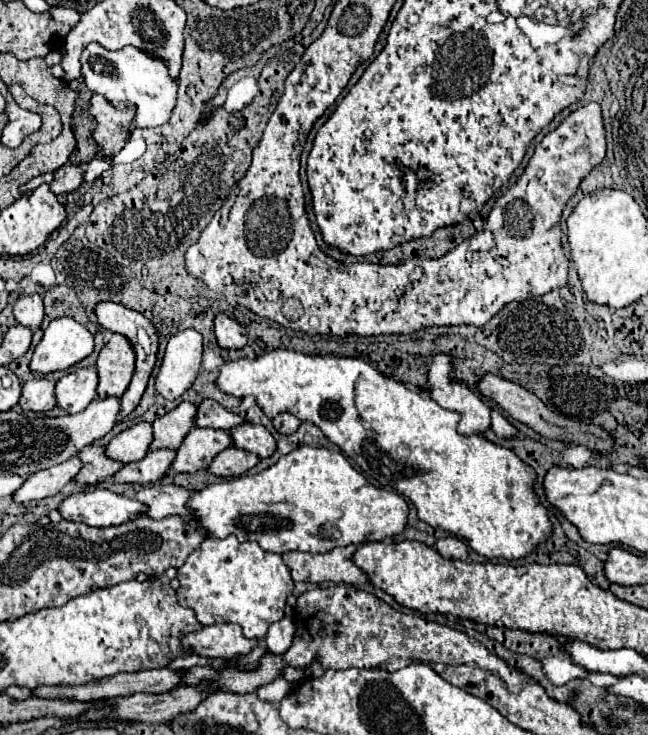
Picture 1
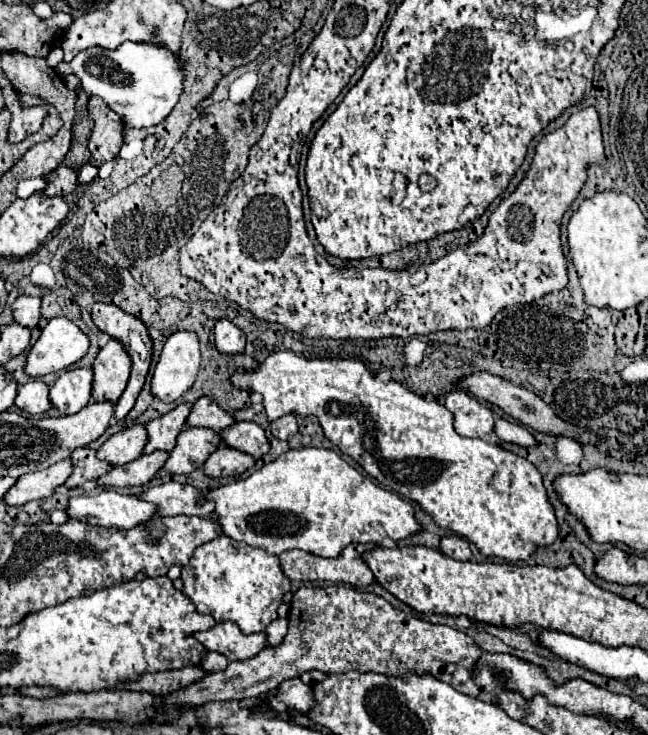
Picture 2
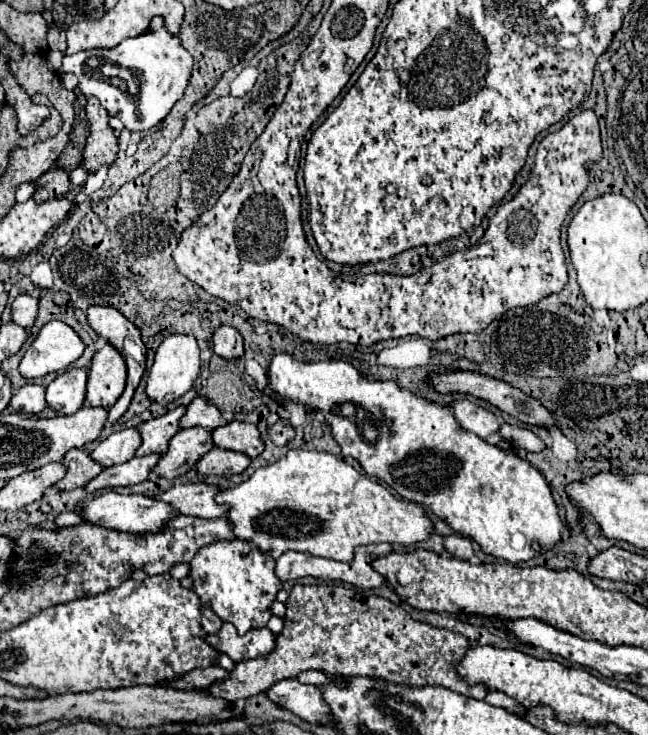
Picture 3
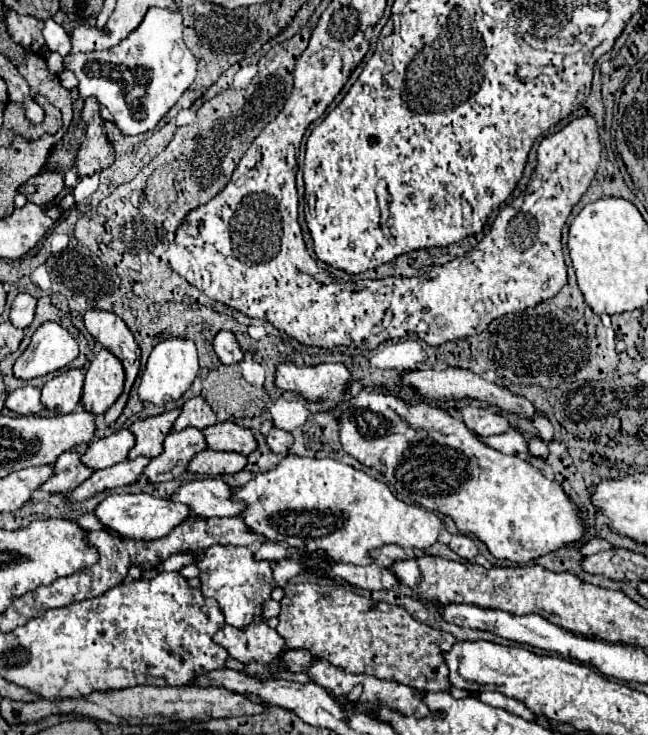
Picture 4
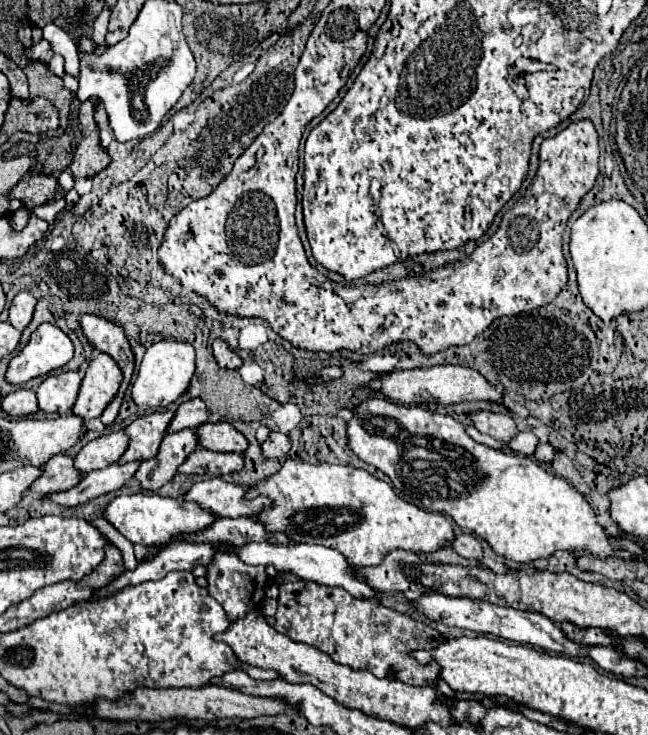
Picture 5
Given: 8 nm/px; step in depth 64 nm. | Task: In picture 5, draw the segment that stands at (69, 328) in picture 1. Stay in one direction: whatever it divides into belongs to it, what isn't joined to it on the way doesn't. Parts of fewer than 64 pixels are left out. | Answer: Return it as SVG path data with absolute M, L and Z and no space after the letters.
M40 324L28 344L8 362L6 380L10 384L24 384L36 376L48 374L64 366L74 356L70 338L56 324Z

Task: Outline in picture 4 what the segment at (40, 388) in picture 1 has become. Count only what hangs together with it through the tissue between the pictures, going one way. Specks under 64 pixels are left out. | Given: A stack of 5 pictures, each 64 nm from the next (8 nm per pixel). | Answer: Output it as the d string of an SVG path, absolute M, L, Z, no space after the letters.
M22 386L14 392L8 394L6 404L4 404L10 412L14 414L22 414L22 416L30 416L30 414L38 414L42 410L42 402L40 402L40 390L34 386Z

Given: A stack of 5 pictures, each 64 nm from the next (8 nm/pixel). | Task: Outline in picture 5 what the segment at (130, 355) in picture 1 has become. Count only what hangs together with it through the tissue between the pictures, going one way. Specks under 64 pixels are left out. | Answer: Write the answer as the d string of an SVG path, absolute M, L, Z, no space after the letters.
M96 354L86 368L86 376L82 380L72 414L80 416L84 424L88 424L92 418L98 418L116 396L120 382L122 372L114 360L108 354Z

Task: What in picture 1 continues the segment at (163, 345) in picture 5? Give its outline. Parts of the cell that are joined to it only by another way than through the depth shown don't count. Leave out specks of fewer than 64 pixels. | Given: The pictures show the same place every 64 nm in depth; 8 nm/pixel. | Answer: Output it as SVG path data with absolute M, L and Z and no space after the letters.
M182 330L168 340L156 376L156 392L166 400L180 398L196 380L202 362L202 336Z

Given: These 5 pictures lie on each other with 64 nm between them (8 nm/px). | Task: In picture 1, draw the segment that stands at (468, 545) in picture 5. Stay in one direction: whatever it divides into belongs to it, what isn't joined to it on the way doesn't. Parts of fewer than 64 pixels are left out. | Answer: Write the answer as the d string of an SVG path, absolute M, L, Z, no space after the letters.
M446 536L442 540L438 540L436 550L444 556L444 558L454 558L454 560L468 560L468 548L466 544L456 538L456 536Z

